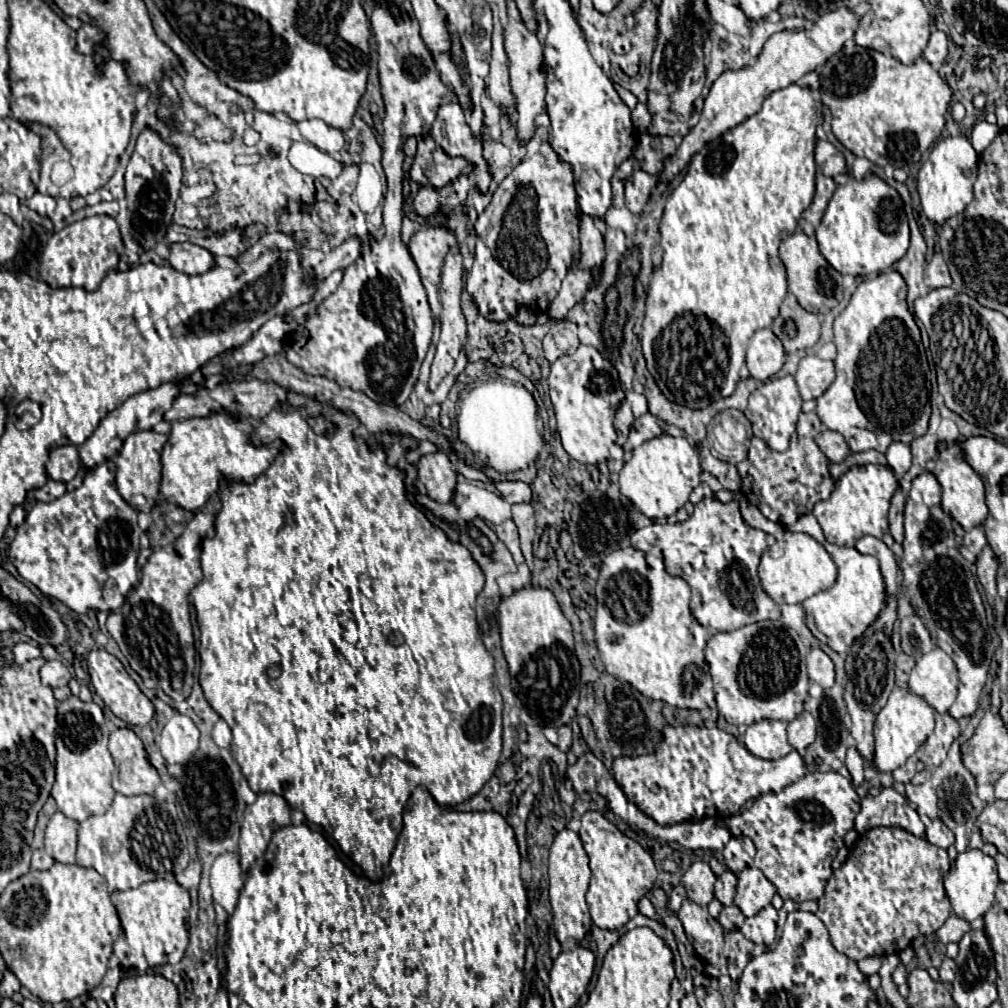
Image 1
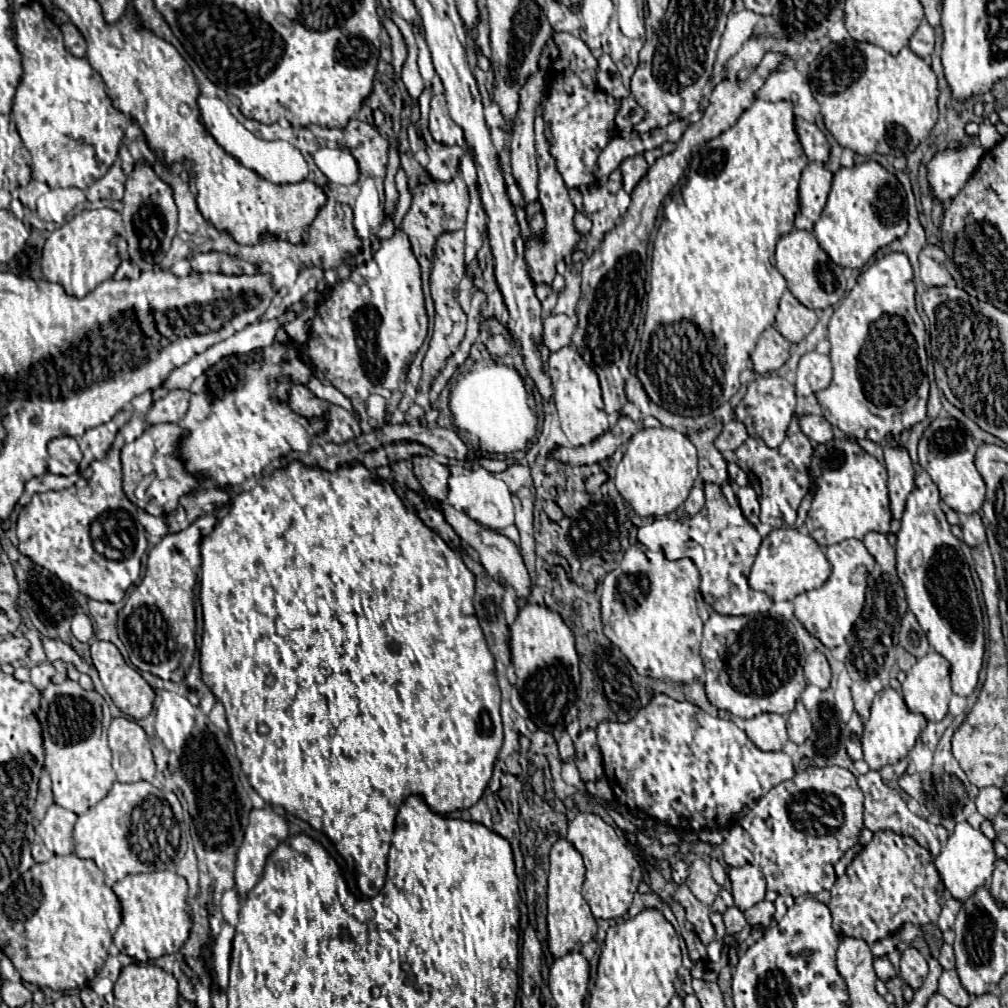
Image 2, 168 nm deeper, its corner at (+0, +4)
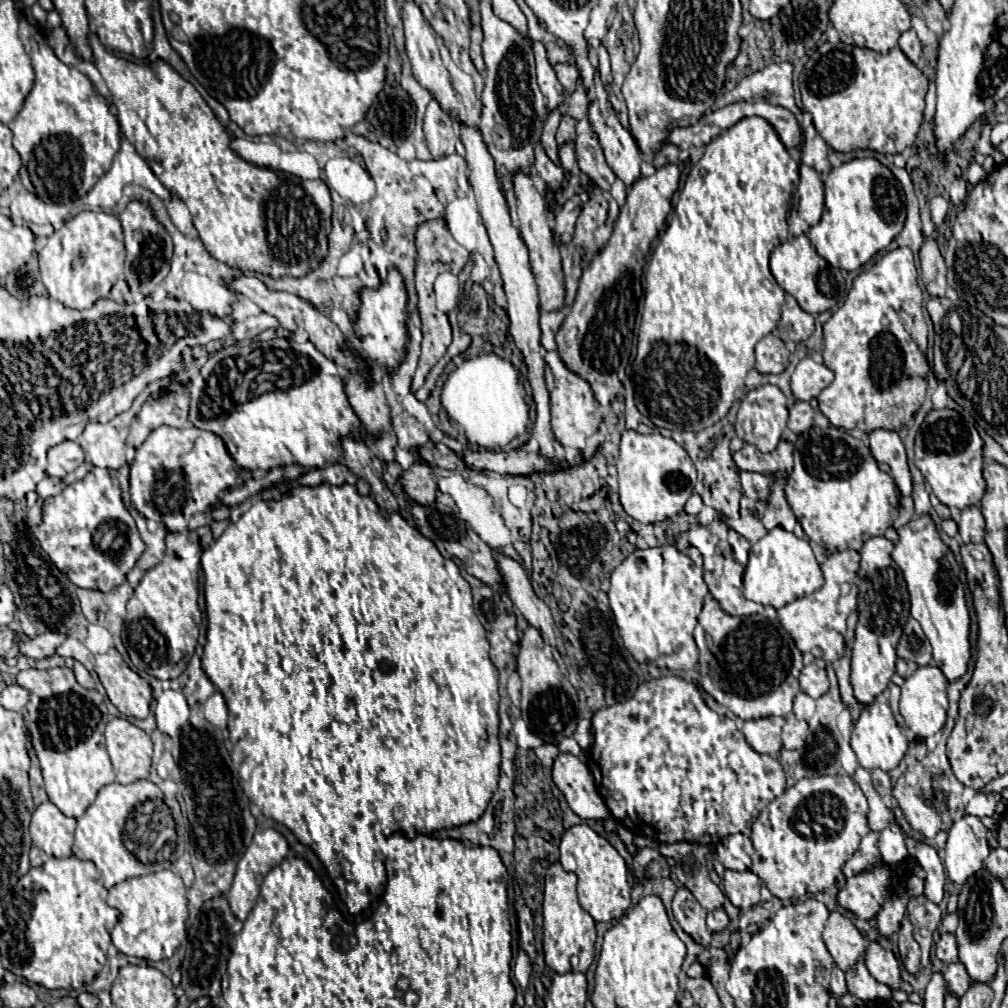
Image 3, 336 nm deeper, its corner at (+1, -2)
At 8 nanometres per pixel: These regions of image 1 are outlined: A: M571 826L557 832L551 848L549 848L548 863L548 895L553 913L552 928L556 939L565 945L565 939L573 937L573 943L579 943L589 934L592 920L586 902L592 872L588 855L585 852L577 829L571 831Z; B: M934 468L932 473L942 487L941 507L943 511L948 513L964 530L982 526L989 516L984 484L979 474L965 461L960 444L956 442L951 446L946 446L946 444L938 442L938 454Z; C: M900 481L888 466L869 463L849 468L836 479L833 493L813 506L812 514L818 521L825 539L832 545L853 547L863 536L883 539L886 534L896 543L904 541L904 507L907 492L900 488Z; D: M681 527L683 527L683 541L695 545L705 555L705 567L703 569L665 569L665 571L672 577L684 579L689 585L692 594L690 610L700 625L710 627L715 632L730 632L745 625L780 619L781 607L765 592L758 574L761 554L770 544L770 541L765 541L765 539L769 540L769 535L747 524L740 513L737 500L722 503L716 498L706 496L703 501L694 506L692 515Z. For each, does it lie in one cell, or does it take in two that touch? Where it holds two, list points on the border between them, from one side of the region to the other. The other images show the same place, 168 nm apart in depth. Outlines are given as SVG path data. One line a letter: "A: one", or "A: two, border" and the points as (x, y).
A: one
B: one
C: two, border (899, 487), (890, 498), (887, 512), (890, 533)
D: one

